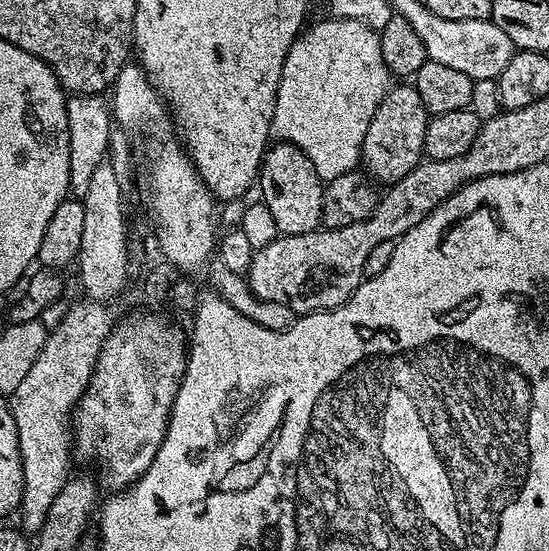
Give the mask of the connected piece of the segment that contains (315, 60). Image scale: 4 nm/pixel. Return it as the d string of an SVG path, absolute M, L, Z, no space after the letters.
M325 19L326 20L318 21L312 29L309 27L307 30L301 31L286 54L286 62L282 66L282 78L278 82L276 101L274 102L272 136L275 137L277 141L298 146L298 150L302 150L302 154L306 154L306 158L310 158L310 162L314 166L316 173L320 175L321 181L327 182L334 178L342 178L342 174L353 171L353 169L361 163L360 147L366 138L366 130L370 126L370 118L374 118L374 110L378 110L382 98L388 93L390 87L390 81L388 81L390 80L390 73L386 62L384 62L382 58L382 51L379 45L379 31L376 31L370 25L358 20Z

